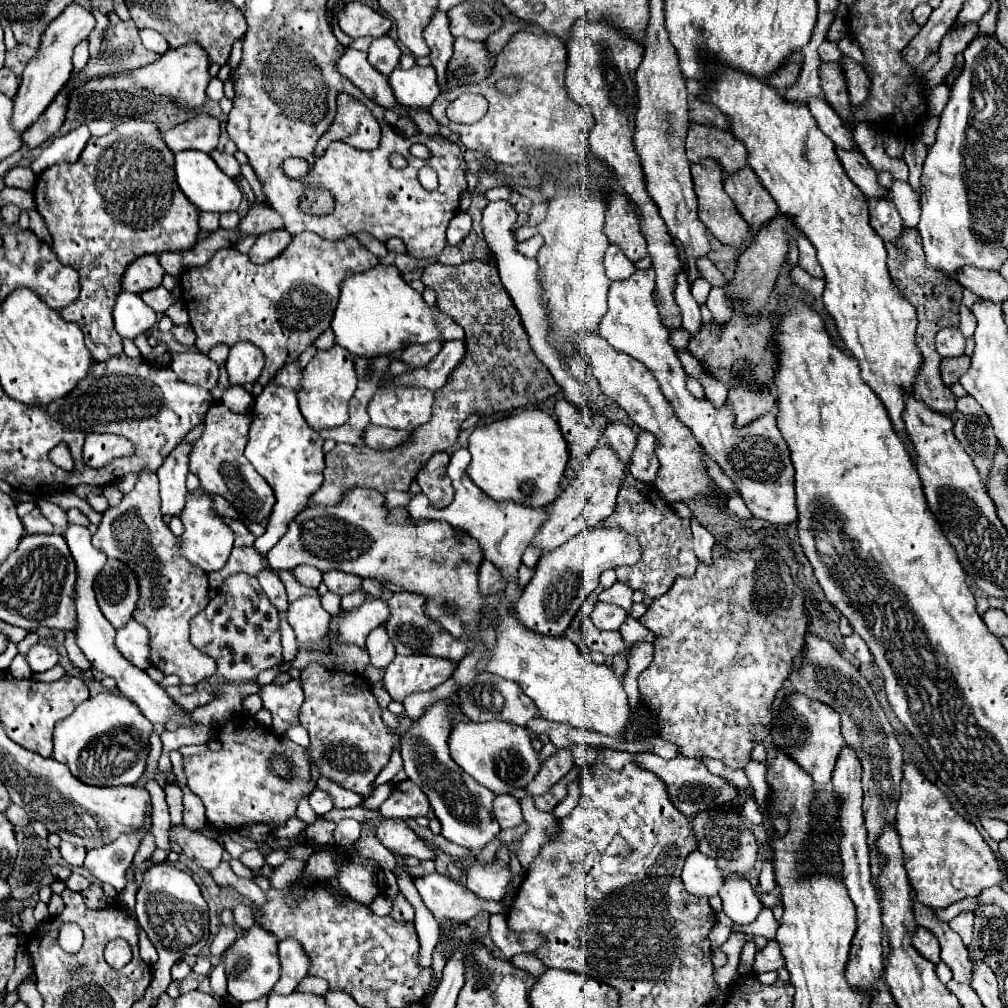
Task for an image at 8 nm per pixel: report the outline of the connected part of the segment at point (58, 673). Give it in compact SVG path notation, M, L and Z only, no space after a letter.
M58 664L45 672L34 673L32 678L37 681L49 683L59 680L65 674L66 671L64 670L64 668Z

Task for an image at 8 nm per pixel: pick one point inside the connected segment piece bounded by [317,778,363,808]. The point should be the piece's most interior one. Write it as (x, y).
(343, 798)

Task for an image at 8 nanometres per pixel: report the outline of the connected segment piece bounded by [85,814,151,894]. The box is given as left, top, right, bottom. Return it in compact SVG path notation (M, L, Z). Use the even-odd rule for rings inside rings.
M147 814L145 825L139 830L121 834L117 840L113 840L113 852L111 852L111 842L101 848L89 850L85 858L85 868L101 882L111 884L117 890L117 894L121 894L125 888L125 870L131 866L143 836L149 832L150 828L151 815Z

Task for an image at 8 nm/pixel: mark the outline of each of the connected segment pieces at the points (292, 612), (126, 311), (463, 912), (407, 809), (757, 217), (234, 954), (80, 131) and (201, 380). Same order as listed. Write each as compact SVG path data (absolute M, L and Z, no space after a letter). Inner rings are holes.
M301 596L287 608L287 620L295 630L297 642L317 642L325 636L331 614L321 608L319 596Z
M121 292L113 308L113 322L121 338L135 338L145 334L157 322L157 316L137 294Z
M437 872L415 878L415 888L423 898L423 904L445 930L453 930L453 926L469 922L481 910L501 914L505 906L503 902L481 902L475 894L469 894L467 888Z
M411 780L395 784L391 796L379 806L379 812L385 818L417 818L427 816L429 810L431 804L425 792L421 792L421 788Z
M751 168L725 176L725 192L751 228L759 228L777 214L777 204Z
M253 924L247 930L247 934L239 938L223 954L223 960L227 964L227 992L237 1002L251 1002L251 1000L269 996L269 992L277 984L277 978L281 976L281 966L277 956L277 938L269 938L269 934L265 934L265 930L259 930L257 924Z
M79 126L65 136L53 138L53 142L47 148L43 148L43 152L33 160L31 164L33 174L41 174L41 170L47 170L49 166L59 162L77 162L77 158L89 144L89 138L91 132L87 126Z
M199 350L173 352L171 368L183 382L191 382L205 390L211 390L219 378L219 366Z

